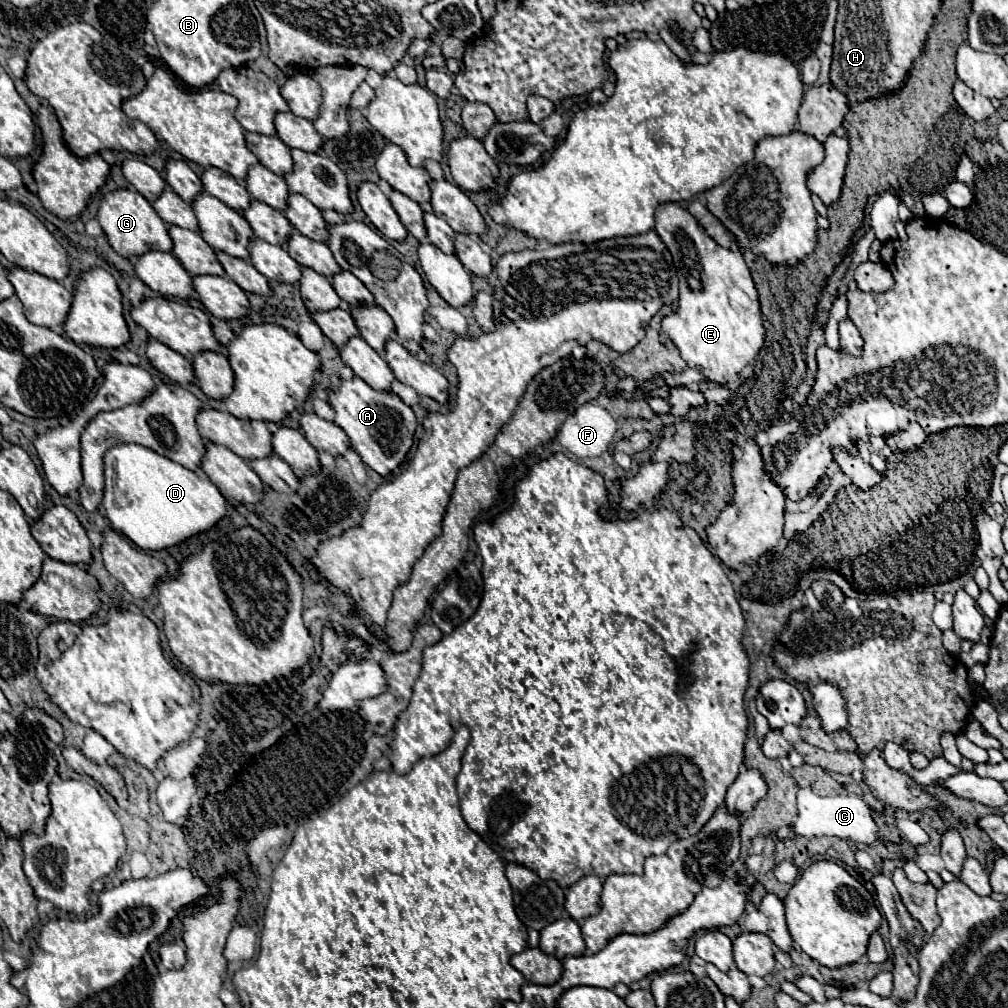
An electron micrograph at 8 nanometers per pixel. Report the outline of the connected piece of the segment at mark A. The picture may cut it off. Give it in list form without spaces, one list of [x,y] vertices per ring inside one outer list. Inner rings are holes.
[[[358,377],[350,381],[340,379],[338,389],[328,389],[328,403],[336,413],[334,423],[344,429],[352,449],[370,469],[374,469],[382,477],[388,477],[396,467],[404,463],[414,443],[414,431],[418,421],[414,411],[396,393],[374,391]]]

